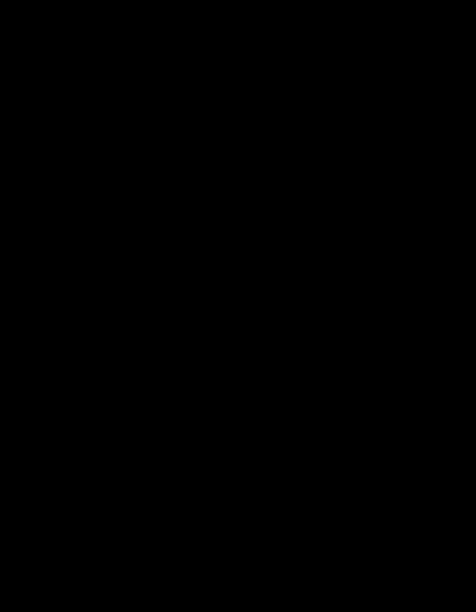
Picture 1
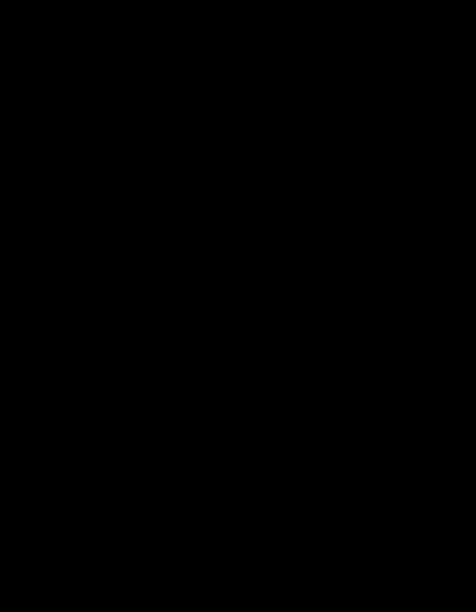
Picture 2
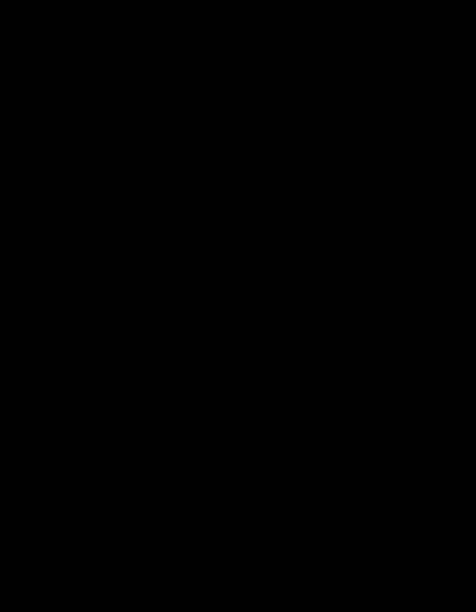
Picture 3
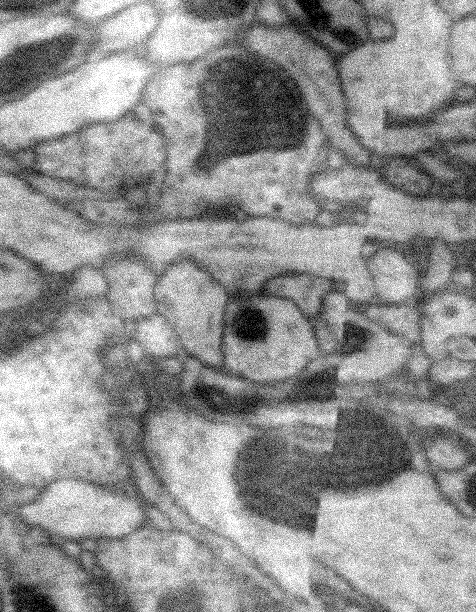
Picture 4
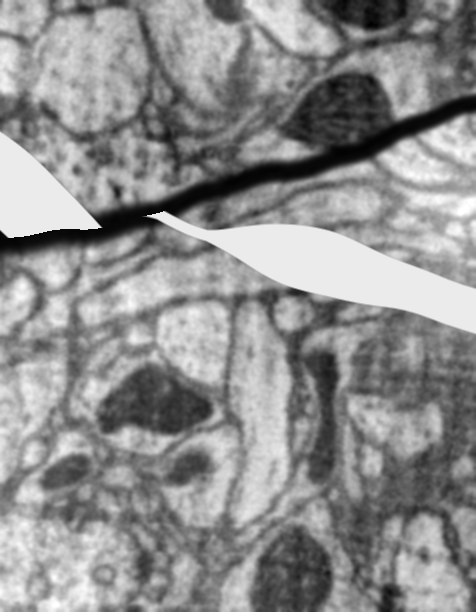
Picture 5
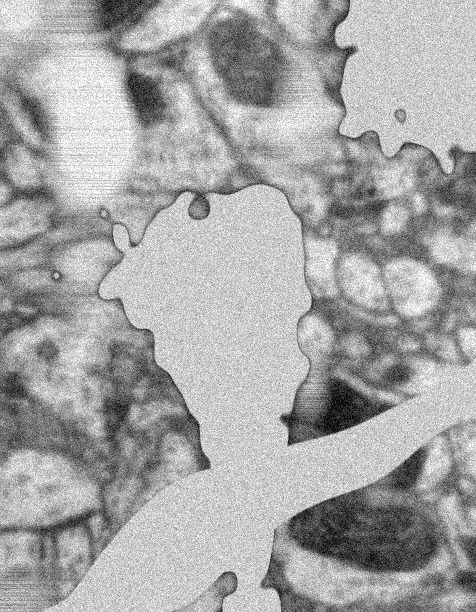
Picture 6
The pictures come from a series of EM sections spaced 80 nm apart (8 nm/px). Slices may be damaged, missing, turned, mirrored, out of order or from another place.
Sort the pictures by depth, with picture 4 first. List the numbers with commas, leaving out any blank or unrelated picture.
4, 6, 5

